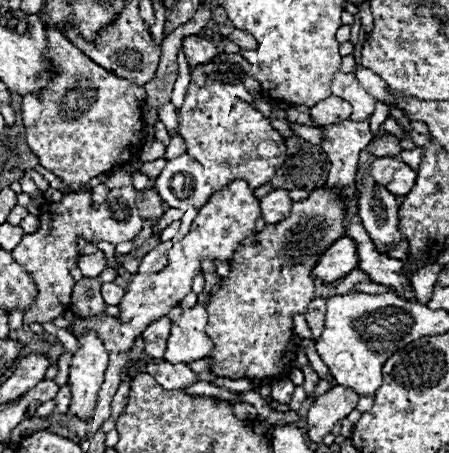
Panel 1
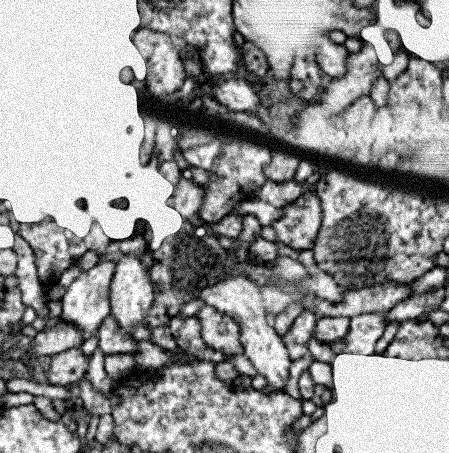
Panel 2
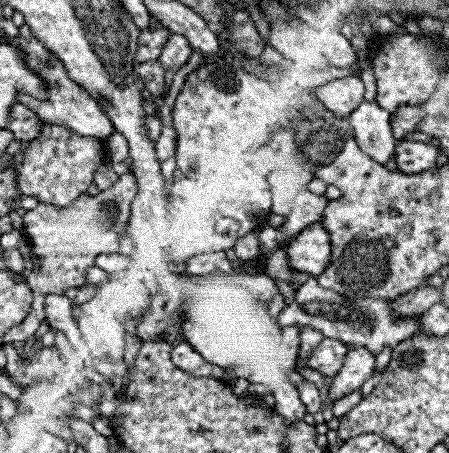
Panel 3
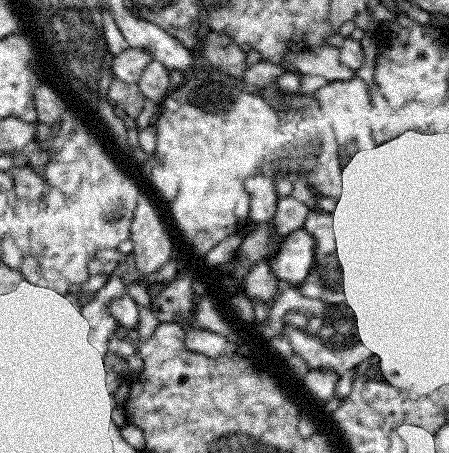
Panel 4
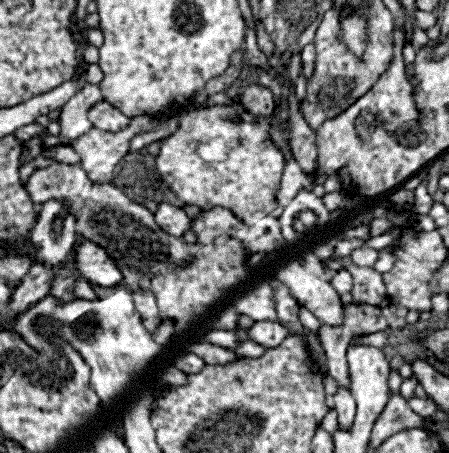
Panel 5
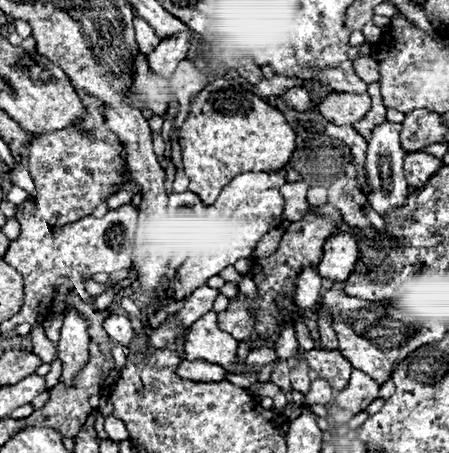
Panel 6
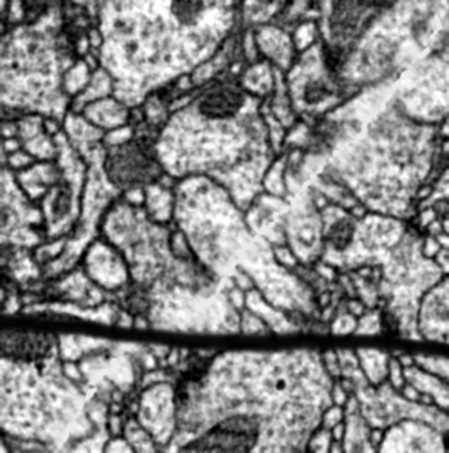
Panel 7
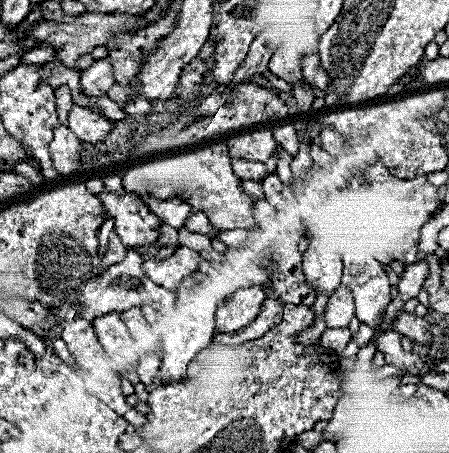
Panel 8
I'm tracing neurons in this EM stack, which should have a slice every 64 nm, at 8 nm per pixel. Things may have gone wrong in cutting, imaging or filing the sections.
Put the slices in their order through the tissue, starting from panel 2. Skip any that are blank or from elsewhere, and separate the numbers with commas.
2, 8, 3, 4, 6, 7, 1, 5

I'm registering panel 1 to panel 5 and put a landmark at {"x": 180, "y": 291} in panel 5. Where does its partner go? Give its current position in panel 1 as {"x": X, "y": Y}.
{"x": 288, "y": 292}

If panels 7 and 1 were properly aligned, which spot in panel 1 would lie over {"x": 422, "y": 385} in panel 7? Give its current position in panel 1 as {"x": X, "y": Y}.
{"x": 39, "y": 396}

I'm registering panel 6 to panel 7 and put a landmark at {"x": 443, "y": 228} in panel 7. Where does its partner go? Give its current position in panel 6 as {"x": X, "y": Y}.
{"x": 0, "y": 205}

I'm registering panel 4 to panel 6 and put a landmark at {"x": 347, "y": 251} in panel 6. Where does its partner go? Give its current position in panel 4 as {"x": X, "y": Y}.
{"x": 312, "y": 250}

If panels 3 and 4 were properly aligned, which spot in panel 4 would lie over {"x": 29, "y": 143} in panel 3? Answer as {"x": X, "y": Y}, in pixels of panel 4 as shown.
{"x": 61, "y": 130}

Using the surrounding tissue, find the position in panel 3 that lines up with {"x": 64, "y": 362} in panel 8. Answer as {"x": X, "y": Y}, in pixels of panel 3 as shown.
{"x": 378, "y": 384}

